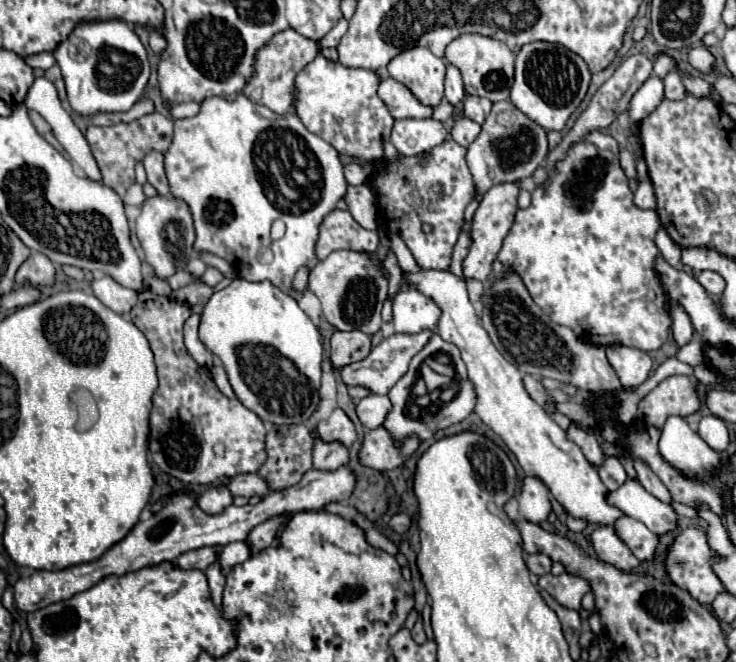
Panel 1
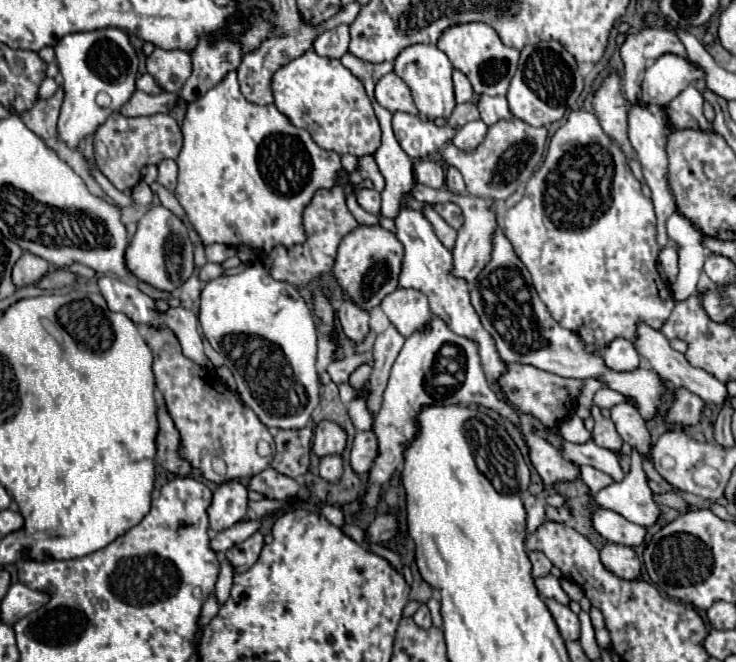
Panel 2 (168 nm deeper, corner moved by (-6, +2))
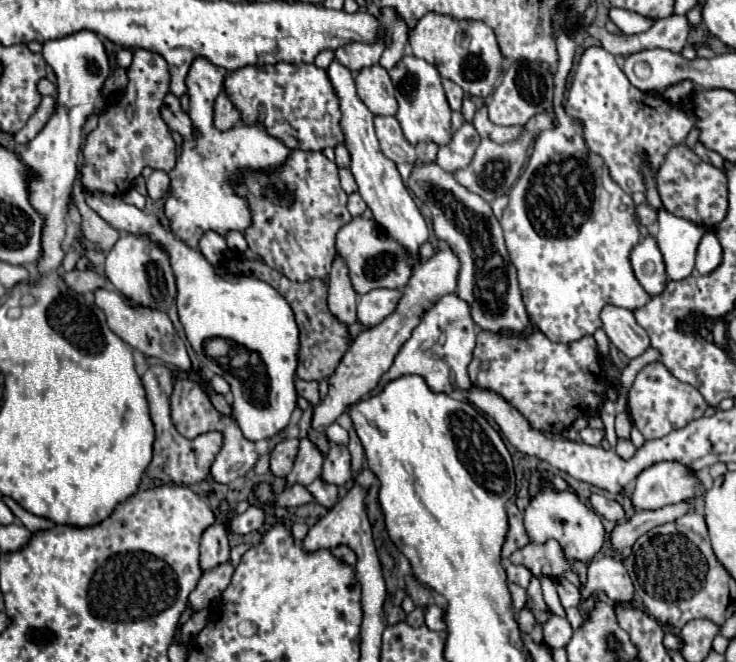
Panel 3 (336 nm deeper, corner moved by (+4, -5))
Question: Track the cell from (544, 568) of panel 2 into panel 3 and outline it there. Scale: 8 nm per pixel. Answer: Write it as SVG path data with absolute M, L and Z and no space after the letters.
M508 565L506 567L506 573L508 573L508 581L510 583L516 583L520 587L528 587L530 579L532 579L532 573L530 569L522 567L522 565Z

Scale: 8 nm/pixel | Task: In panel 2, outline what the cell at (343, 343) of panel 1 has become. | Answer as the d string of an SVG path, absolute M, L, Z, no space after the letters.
M346 294L342 300L342 306L338 310L338 320L342 324L344 334L354 342L364 340L364 336L368 334L368 312L354 308L354 304L350 304L350 300L346 300Z

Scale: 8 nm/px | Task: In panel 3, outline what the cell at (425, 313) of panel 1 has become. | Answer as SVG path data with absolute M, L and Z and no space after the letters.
M380 289L362 295L358 301L358 321L364 327L380 325L388 315L392 315L402 299L400 289Z

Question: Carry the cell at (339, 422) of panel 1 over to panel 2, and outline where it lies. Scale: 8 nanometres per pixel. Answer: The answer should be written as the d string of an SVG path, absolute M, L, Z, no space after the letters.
M322 420L316 430L314 430L314 440L312 440L312 452L318 458L330 456L330 454L342 454L346 446L346 432L328 420Z

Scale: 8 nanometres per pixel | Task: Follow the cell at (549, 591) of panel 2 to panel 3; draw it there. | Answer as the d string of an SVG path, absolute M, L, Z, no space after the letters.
M510 583L508 587L510 587L510 591L512 591L514 609L516 609L516 611L520 611L522 607L526 607L526 605L528 605L528 601L530 601L530 597L528 597L528 591L526 591L524 587L520 587L520 585L514 585L514 583Z

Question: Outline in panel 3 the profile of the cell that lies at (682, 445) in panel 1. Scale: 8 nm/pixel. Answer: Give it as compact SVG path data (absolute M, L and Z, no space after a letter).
M660 461L636 477L632 503L636 509L660 509L702 497L706 491L700 477L680 461Z

